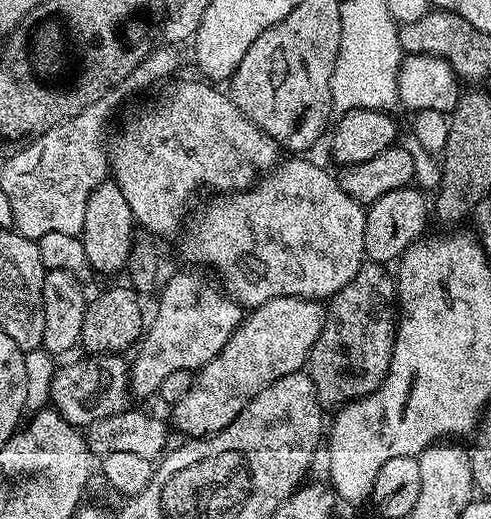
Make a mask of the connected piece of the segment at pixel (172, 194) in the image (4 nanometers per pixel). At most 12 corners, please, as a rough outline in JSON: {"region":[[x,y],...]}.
{"region":[[170,83],[107,148],[134,221],[182,231],[243,192],[279,145],[232,95]]}

